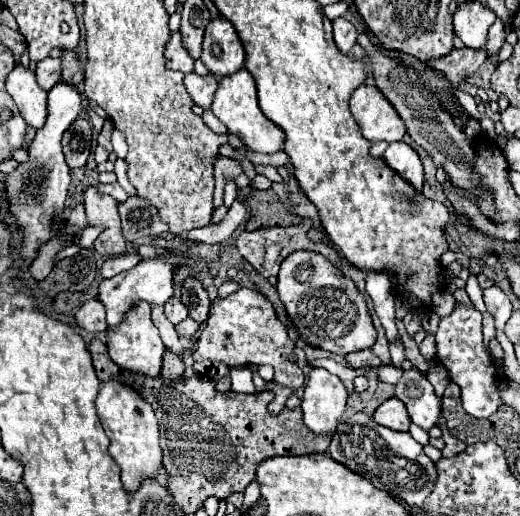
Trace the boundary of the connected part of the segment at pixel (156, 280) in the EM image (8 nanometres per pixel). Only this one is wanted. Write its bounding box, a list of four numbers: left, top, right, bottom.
[98,257,190,327]

